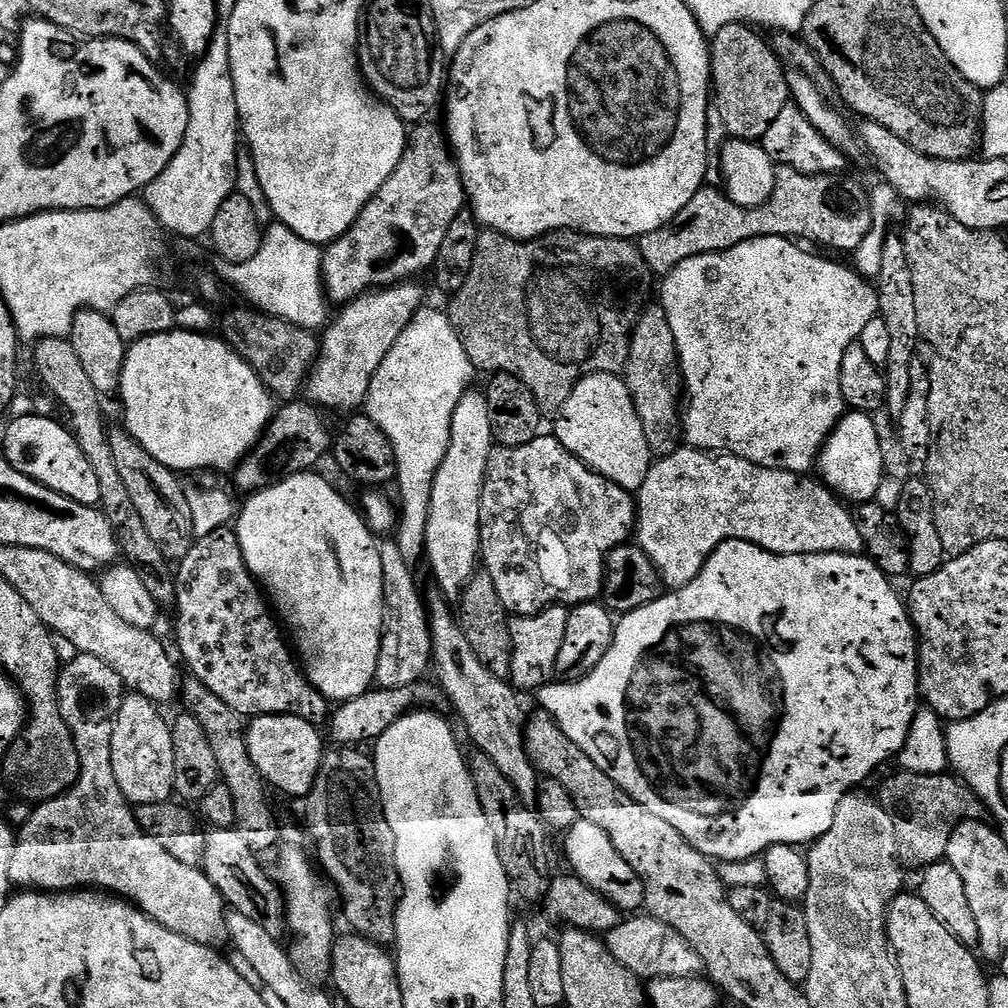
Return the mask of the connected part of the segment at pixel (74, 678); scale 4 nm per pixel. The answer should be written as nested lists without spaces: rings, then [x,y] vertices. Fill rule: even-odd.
[[[83,654],[73,655],[73,660],[63,665],[60,669],[60,681],[56,684],[56,701],[60,707],[62,718],[66,722],[66,726],[70,730],[70,734],[74,738],[74,746],[78,750],[78,762],[80,763],[80,773],[76,779],[76,784],[69,792],[64,792],[60,796],[54,797],[53,800],[43,801],[33,811],[33,814],[27,822],[19,829],[18,841],[14,850],[14,859],[10,862],[10,878],[13,885],[20,890],[35,890],[37,892],[70,892],[73,890],[103,890],[105,893],[111,894],[121,900],[127,900],[129,904],[137,907],[140,911],[145,912],[150,919],[158,922],[166,930],[170,930],[174,934],[182,934],[182,938],[186,938],[190,942],[198,942],[202,946],[213,950],[223,949],[223,944],[229,943],[228,939],[228,918],[226,915],[226,905],[222,894],[214,886],[214,882],[210,882],[210,878],[200,868],[191,868],[182,862],[178,862],[178,858],[174,858],[174,854],[170,854],[160,845],[154,838],[150,838],[140,828],[140,823],[136,821],[136,813],[133,805],[124,797],[122,790],[118,786],[118,778],[114,778],[114,766],[112,765],[112,739],[114,738],[114,726],[116,725],[116,715],[122,706],[126,695],[126,689],[122,678],[118,678],[118,674],[114,674],[114,670],[110,670],[110,666],[106,666],[106,662],[102,662],[102,658],[94,658]]]

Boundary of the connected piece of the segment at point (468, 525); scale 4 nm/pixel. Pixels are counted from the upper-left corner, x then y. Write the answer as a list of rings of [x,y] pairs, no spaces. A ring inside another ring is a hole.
[[[470,390],[462,398],[458,410],[454,410],[454,418],[450,424],[450,446],[446,450],[446,458],[442,458],[442,466],[438,466],[436,477],[430,490],[430,514],[426,522],[426,546],[424,554],[426,564],[432,567],[432,576],[436,579],[435,587],[441,596],[449,602],[461,599],[466,586],[472,577],[477,575],[481,563],[480,554],[480,503],[486,470],[490,462],[490,454],[494,447],[492,435],[492,419],[488,413],[488,398],[483,391]]]

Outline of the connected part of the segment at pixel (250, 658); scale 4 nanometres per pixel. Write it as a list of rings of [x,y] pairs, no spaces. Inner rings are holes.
[[[216,526],[211,530],[205,531],[201,536],[204,537],[202,537],[201,540],[199,537],[199,539],[193,543],[192,549],[184,555],[183,560],[179,561],[178,567],[174,572],[176,578],[176,602],[174,611],[176,611],[176,644],[180,647],[181,656],[179,656],[179,659],[181,661],[184,659],[185,662],[188,663],[188,668],[192,671],[189,673],[191,673],[195,679],[204,683],[214,694],[218,694],[218,698],[222,698],[222,702],[226,702],[226,706],[230,706],[235,712],[240,713],[241,717],[297,716],[311,724],[317,726],[323,725],[323,720],[325,723],[326,717],[330,712],[329,701],[324,699],[324,695],[322,695],[322,693],[308,681],[308,677],[304,675],[301,665],[298,663],[297,657],[294,655],[293,649],[290,647],[281,625],[278,623],[277,617],[270,611],[269,601],[262,595],[261,589],[258,587],[255,578],[250,574],[250,570],[242,558],[242,550],[238,546],[238,538],[236,537],[235,531],[228,526]]]

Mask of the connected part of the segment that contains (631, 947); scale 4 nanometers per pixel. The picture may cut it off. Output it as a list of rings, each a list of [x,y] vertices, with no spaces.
[[[652,914],[633,915],[606,933],[610,954],[614,954],[614,958],[618,958],[622,966],[626,966],[626,970],[630,970],[644,982],[662,978],[691,980],[699,977],[705,971],[704,957],[687,939],[691,940],[679,927]]]

